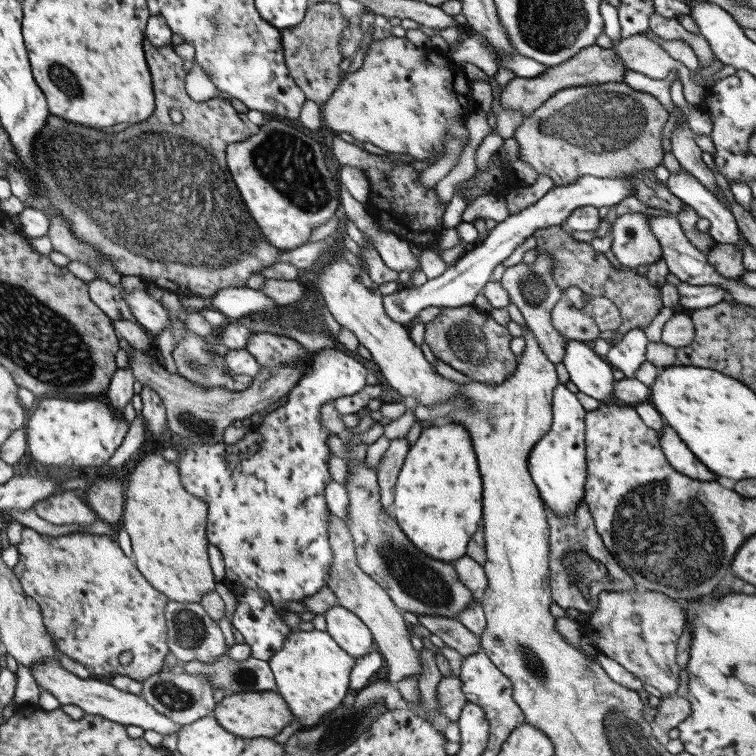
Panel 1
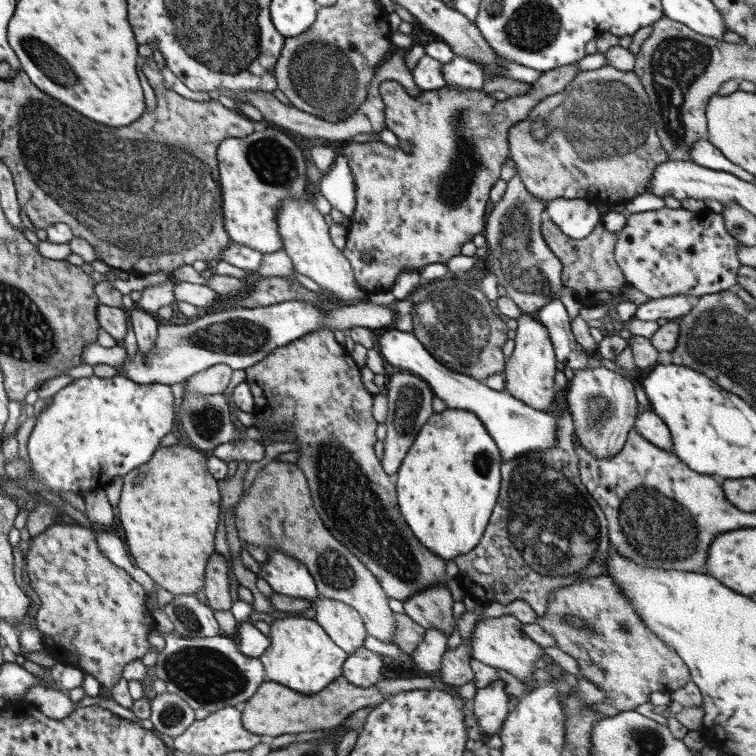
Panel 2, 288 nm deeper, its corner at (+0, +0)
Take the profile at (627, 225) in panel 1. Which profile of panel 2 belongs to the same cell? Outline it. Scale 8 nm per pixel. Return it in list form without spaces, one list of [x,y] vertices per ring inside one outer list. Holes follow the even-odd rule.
[[[661,208],[637,214],[627,212],[625,218],[627,222],[617,232],[613,254],[629,288],[653,300],[679,294],[701,298],[735,290],[737,268],[741,266],[735,256],[739,242],[727,232],[721,214],[707,208],[699,212]]]

